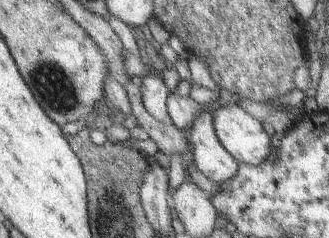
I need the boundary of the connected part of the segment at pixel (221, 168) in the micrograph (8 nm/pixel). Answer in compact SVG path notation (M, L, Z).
M213 112L200 113L188 133L190 163L209 180L226 182L239 169L239 162L221 144L214 128Z

